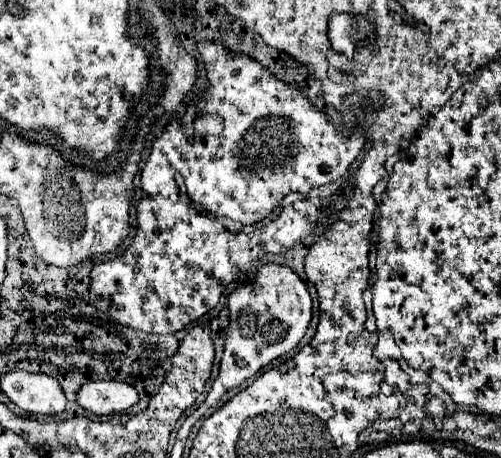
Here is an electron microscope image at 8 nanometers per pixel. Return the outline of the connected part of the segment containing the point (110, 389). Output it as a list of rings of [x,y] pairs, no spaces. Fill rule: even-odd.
[[[91,381],[77,389],[77,405],[95,415],[121,413],[137,401],[137,389],[123,381]]]

